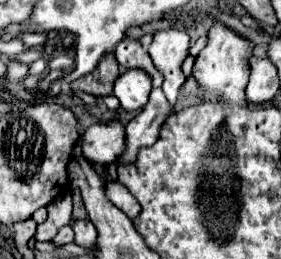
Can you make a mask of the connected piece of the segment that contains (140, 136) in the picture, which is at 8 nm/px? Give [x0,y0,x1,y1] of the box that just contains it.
[119,88,171,164]

